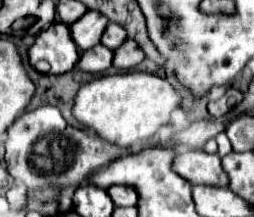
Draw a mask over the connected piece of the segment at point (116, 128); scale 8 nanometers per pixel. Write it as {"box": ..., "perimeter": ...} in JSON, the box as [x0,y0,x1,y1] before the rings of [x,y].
{"box":[72,71,180,147],"perimeter":[[[126,71],[84,83],[74,97],[72,115],[104,141],[118,147],[136,147],[152,139],[156,131],[170,121],[170,113],[176,105],[180,105],[180,97],[166,79],[142,71]]]}

